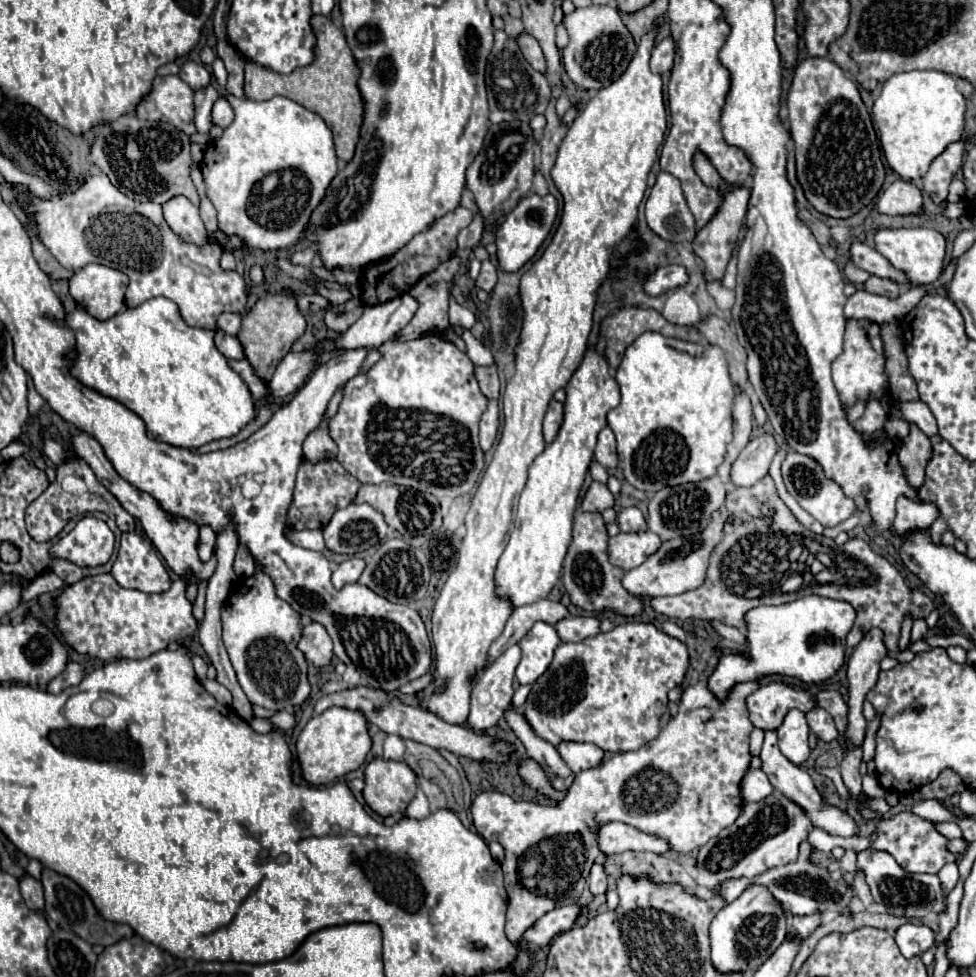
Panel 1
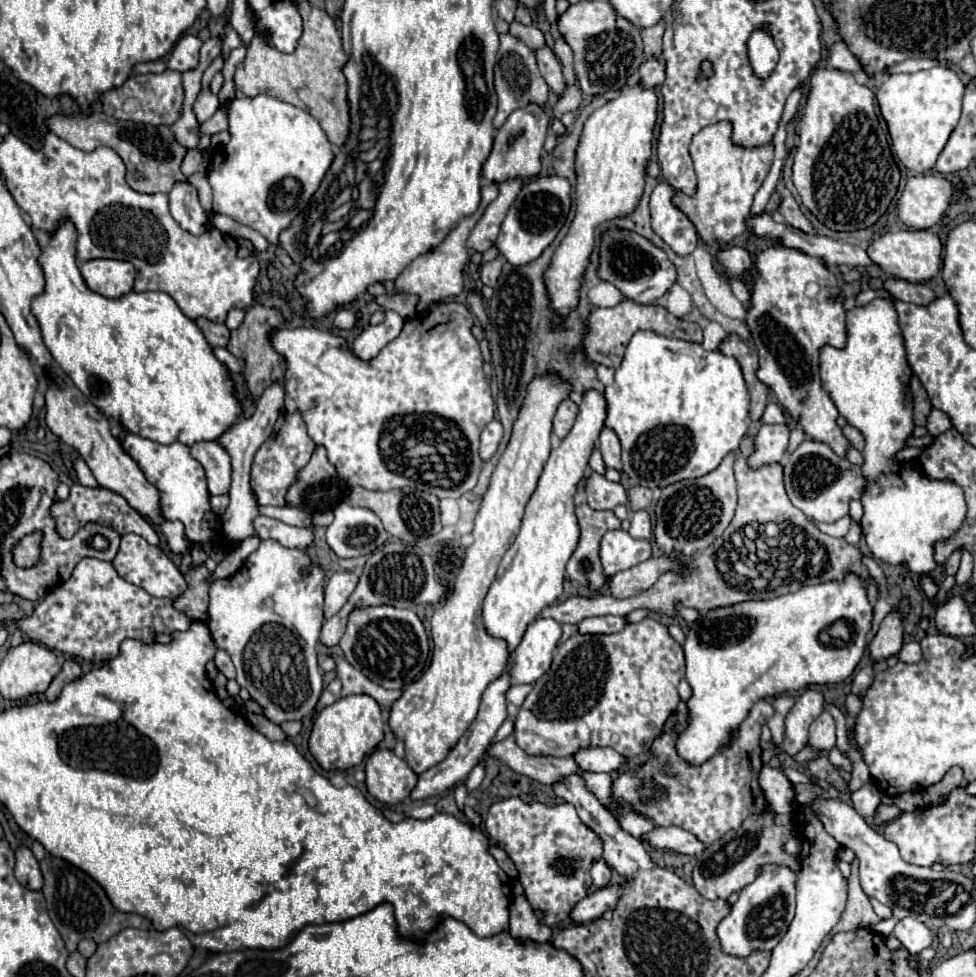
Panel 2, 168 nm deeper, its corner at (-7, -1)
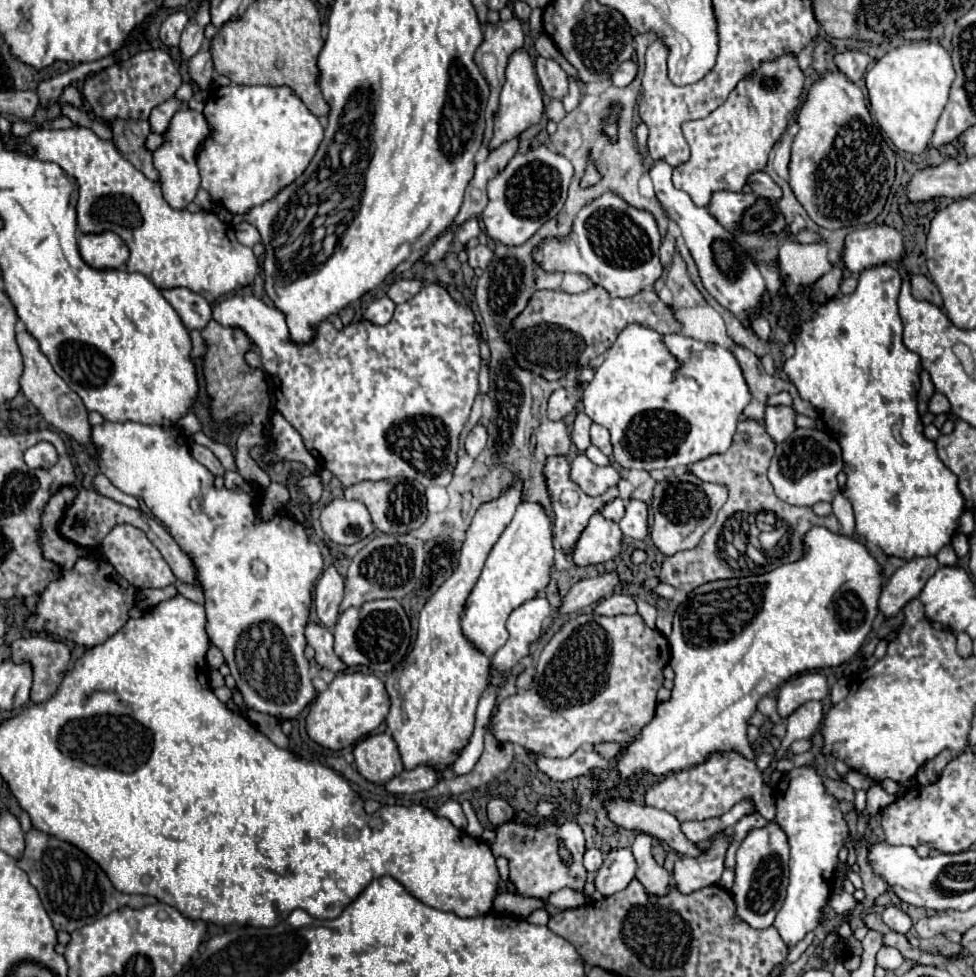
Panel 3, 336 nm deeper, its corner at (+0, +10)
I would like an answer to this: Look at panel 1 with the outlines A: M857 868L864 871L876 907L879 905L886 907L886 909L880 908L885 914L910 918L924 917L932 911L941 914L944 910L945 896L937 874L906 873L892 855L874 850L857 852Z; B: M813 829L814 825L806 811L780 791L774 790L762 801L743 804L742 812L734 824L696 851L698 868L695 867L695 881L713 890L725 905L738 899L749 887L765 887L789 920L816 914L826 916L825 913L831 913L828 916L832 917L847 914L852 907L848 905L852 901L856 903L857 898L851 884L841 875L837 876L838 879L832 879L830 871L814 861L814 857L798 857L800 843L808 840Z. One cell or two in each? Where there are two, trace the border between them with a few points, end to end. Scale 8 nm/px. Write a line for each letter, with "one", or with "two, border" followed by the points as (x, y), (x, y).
A: one
B: two, border (797, 856), (792, 862), (772, 866), (750, 877), (739, 875), (725, 878), (714, 890)

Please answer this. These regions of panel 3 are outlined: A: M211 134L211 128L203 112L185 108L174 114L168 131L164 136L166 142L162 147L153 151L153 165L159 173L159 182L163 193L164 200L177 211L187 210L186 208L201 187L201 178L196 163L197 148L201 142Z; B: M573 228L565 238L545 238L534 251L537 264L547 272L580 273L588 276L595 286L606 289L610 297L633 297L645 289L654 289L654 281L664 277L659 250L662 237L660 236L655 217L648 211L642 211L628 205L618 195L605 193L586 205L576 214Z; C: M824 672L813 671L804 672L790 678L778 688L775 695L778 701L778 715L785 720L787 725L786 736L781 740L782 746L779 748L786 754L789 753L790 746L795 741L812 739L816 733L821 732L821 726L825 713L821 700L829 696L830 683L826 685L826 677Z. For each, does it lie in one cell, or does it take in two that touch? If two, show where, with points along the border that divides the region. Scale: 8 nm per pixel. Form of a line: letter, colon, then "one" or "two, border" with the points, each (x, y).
A: one
B: one
C: two, border (820, 701), (808, 700), (804, 702), (785, 720)

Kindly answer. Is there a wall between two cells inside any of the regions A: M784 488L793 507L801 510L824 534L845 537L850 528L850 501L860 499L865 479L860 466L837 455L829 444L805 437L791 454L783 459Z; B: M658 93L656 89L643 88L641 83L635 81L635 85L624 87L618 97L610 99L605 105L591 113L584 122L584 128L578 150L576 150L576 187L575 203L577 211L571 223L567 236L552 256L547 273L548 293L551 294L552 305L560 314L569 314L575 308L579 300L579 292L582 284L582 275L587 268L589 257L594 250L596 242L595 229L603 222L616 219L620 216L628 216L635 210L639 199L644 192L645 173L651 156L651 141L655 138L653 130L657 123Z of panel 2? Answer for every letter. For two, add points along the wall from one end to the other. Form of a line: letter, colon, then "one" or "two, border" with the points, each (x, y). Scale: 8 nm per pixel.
A: two, border (848, 515), (829, 522), (814, 521)
B: one

